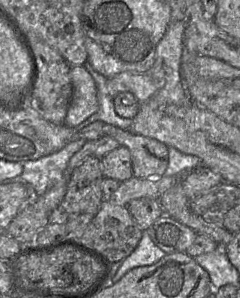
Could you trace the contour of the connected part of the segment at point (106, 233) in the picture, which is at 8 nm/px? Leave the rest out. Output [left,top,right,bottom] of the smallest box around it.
[78,200,142,264]

